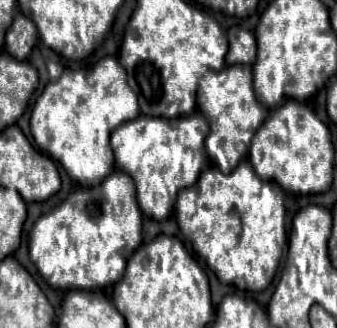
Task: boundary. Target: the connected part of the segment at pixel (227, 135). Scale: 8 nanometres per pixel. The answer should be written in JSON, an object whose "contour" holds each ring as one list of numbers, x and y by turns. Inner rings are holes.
{"contour":[[228,65,220,71,208,71,198,87,196,103,210,127,206,137,206,153,222,173,230,173,242,159,240,153,246,151,248,155,252,135,266,117,266,109,254,97,250,65]]}

